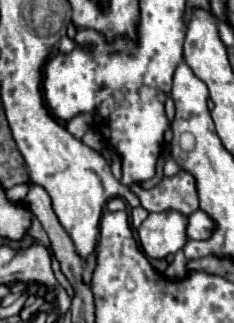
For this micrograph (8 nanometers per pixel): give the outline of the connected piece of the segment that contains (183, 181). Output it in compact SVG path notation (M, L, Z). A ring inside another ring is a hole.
M179 168L175 176L165 176L157 186L153 188L141 188L139 184L133 184L131 190L141 200L141 206L147 212L165 212L165 210L177 210L185 216L199 210L199 196L193 174Z

